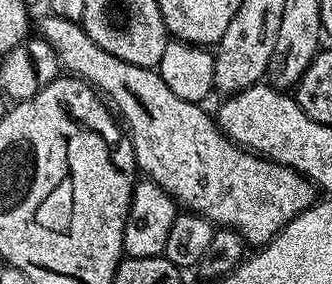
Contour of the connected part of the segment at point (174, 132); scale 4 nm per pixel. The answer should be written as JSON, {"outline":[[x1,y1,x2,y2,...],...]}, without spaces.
{"outline":[[48,16,41,22,40,37,45,38,55,48,57,59,70,75,84,78,102,99,119,115,120,125,133,145,138,171,147,176,148,181,159,184,178,207,186,211,202,214,210,218,218,227,237,230,250,247,260,248,276,236,291,220,295,220,309,209,315,201,315,187,308,178,283,164,273,162,262,154,238,146,221,131,216,117,204,110,205,106,181,100,167,88,158,71,148,66,136,66,103,52,91,36,87,36,80,22,66,18]]}

